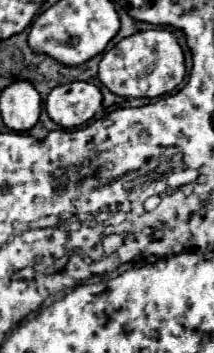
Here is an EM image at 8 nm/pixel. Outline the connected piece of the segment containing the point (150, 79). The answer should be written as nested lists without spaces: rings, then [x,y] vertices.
[[[142,30],[122,38],[98,64],[98,80],[118,96],[158,98],[172,92],[186,76],[184,52],[170,30]]]

